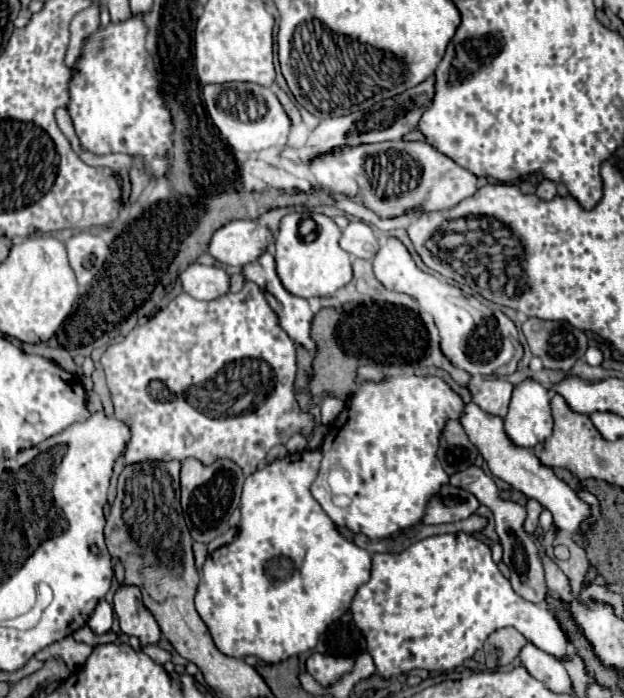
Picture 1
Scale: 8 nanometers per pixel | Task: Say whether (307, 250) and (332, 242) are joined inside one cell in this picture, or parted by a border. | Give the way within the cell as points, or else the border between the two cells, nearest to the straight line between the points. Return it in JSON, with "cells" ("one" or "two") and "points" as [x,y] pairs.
{"cells":"one","points":[[324,258]]}

